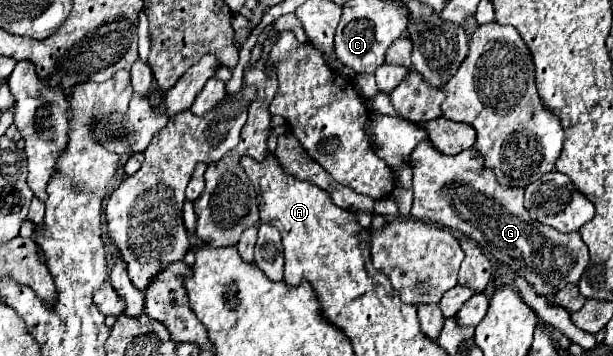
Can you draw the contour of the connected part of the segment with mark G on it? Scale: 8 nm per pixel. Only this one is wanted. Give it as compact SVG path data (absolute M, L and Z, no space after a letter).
M422 140L414 152L412 152L412 188L414 188L414 204L412 212L414 218L418 220L434 220L440 226L448 226L452 230L458 230L460 234L472 238L478 242L486 254L494 256L498 262L504 262L510 266L512 272L522 276L538 296L550 296L554 298L558 290L564 288L564 284L576 284L588 266L588 248L582 242L578 232L562 234L556 228L538 224L532 220L524 208L524 192L522 188L510 188L510 186L500 186L494 180L494 172L488 172L482 168L482 160L474 156L474 150L464 150L456 156L446 156L440 154L430 140Z

